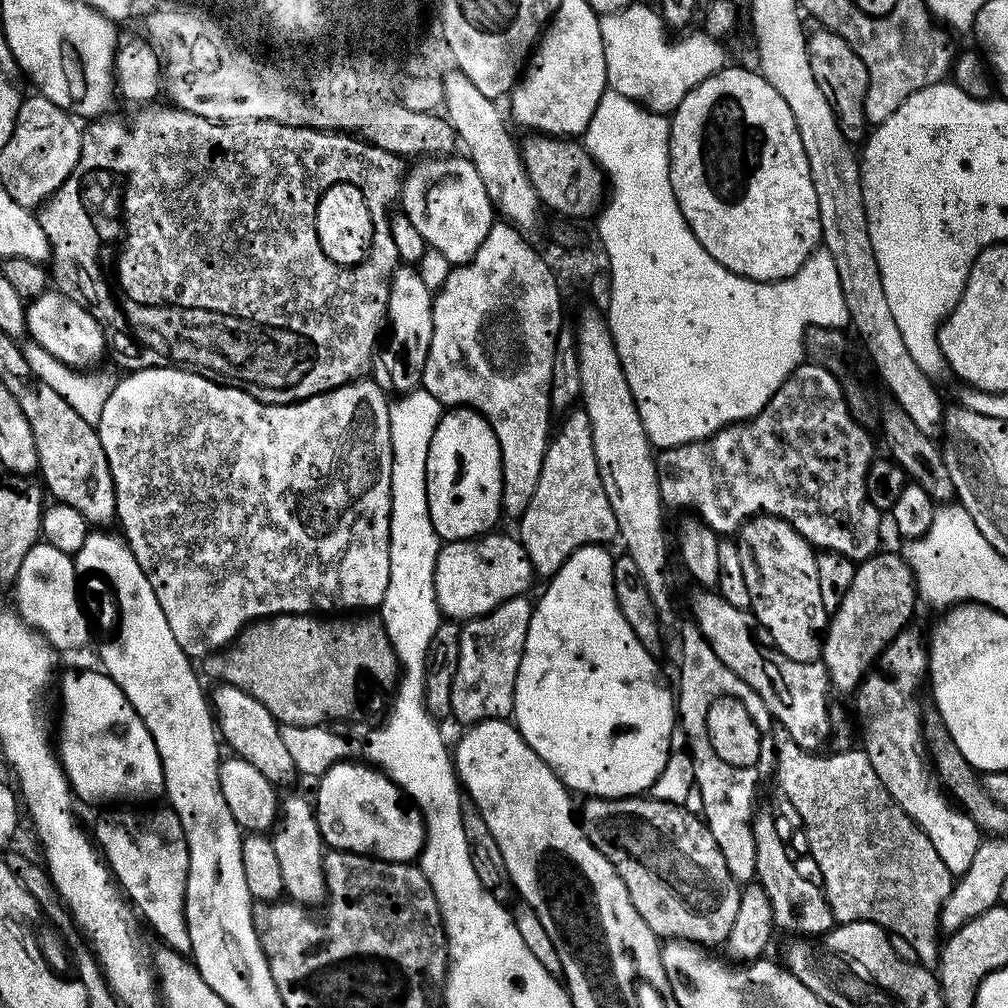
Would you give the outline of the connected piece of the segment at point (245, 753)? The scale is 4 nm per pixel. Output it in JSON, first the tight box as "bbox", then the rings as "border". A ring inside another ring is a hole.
{"bbox":[210,683,297,784],"border":[[[221,683],[210,694],[210,704],[213,708],[217,725],[223,741],[230,744],[239,759],[250,762],[256,770],[260,770],[267,780],[279,784],[297,773],[293,758],[287,753],[286,744],[282,741],[279,721],[262,706],[257,699],[246,694],[241,688],[232,684]]]}

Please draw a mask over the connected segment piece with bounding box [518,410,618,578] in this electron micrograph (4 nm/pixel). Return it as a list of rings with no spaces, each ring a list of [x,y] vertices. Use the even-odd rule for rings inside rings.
[[[572,410],[561,420],[560,429],[555,429],[548,442],[538,490],[519,513],[518,539],[529,555],[533,573],[543,578],[551,578],[574,550],[587,544],[604,546],[618,536],[614,510],[598,474],[598,458],[594,458],[590,418],[583,410]]]

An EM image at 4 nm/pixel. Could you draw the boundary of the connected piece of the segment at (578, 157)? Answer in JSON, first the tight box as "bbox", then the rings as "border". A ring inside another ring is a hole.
{"bbox":[519,134,606,217],"border":[[[528,134],[519,150],[530,182],[545,209],[553,208],[564,216],[589,217],[597,211],[606,192],[606,177],[583,143],[551,134]]]}

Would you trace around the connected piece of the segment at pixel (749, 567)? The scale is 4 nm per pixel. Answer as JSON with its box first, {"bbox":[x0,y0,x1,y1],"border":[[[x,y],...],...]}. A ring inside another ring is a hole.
{"bbox":[738,516,830,664],"border":[[[753,516],[740,527],[738,553],[750,592],[750,611],[761,629],[768,631],[771,647],[799,664],[814,664],[824,650],[824,634],[830,619],[818,590],[817,549],[784,520]]]}

